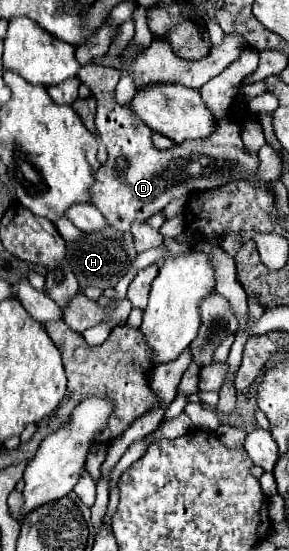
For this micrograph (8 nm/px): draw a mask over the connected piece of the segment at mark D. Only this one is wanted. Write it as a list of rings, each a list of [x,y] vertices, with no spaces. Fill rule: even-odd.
[[[85,64],[79,68],[77,78],[91,90],[97,100],[95,126],[101,142],[107,148],[107,162],[97,170],[95,184],[89,190],[89,202],[99,208],[109,226],[117,230],[129,230],[133,220],[147,220],[155,212],[163,210],[175,196],[191,194],[197,190],[217,188],[233,180],[257,182],[257,154],[249,154],[243,148],[241,128],[231,120],[223,120],[211,138],[187,140],[175,144],[169,150],[157,150],[151,142],[151,130],[143,122],[131,116],[127,106],[117,104],[115,84],[119,72],[101,64]]]

